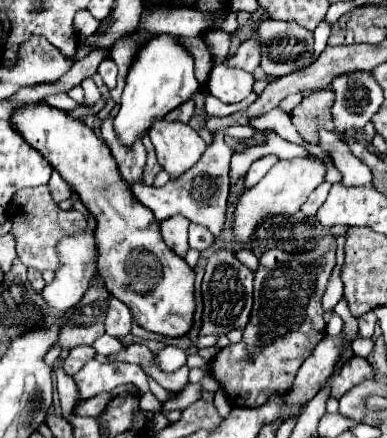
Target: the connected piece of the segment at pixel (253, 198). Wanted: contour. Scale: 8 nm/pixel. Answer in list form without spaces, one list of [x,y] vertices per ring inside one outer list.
[[[293,158],[293,160],[279,160],[263,178],[259,184],[249,188],[237,208],[235,208],[235,220],[233,220],[233,232],[241,238],[241,242],[247,242],[251,234],[255,232],[257,224],[273,214],[295,214],[301,204],[309,198],[309,194],[325,180],[327,170],[333,168],[333,160],[327,158]]]

